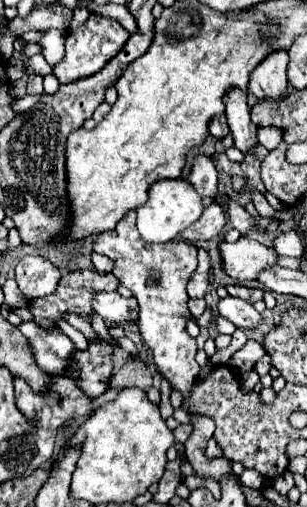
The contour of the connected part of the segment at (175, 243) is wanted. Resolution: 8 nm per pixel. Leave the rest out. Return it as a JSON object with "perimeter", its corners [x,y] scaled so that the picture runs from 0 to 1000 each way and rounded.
{"perimeter":[[[420,414],[414,426],[375,446],[375,454],[322,462],[303,493],[355,505],[375,517],[375,548],[388,548],[394,564],[420,568],[433,588],[453,596],[459,611],[446,639],[472,682],[498,698],[511,730],[609,785],[616,761],[655,734],[648,718],[635,714],[642,675],[609,659],[609,639],[629,631],[609,607],[609,556],[642,529],[642,485],[603,473],[557,473],[531,481],[472,477],[440,446],[440,414]]]}

